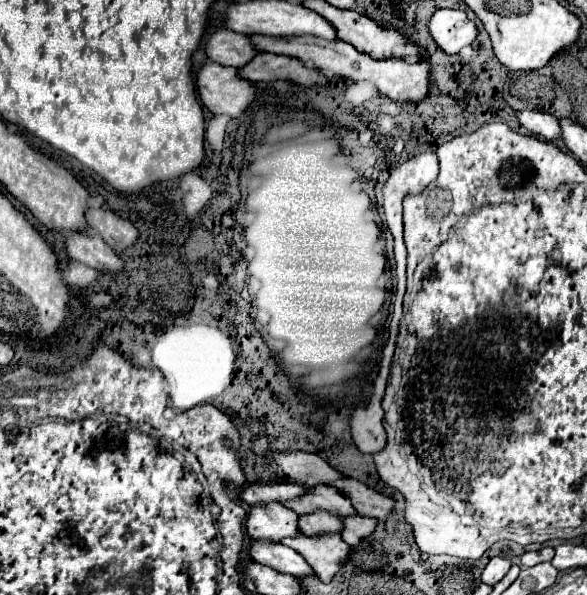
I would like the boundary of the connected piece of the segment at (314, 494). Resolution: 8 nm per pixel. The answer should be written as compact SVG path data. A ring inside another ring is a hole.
M332 485L312 487L302 499L288 501L286 507L294 507L292 511L296 511L298 515L308 513L308 511L328 511L328 513L338 515L338 517L356 515L356 509L352 507L350 499Z

